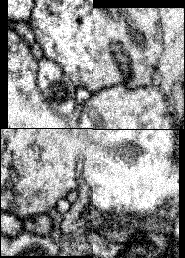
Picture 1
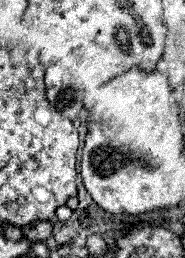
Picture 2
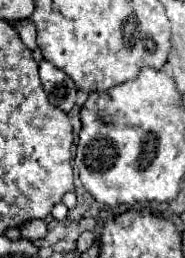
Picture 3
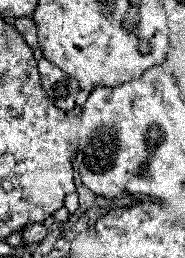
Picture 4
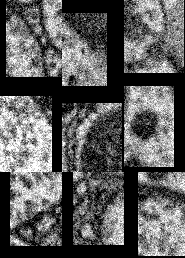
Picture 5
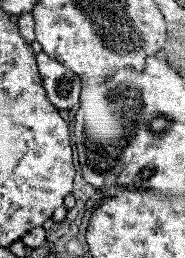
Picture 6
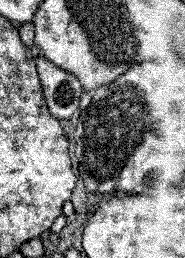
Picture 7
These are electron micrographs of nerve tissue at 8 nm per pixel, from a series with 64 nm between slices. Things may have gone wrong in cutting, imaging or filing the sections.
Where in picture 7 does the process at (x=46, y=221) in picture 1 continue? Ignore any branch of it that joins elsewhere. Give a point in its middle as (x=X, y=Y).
(x=33, y=249)

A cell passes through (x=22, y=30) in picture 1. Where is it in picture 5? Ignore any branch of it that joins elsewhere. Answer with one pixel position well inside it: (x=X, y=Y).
(x=32, y=14)

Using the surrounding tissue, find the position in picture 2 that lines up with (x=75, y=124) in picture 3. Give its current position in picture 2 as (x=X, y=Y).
(x=81, y=128)

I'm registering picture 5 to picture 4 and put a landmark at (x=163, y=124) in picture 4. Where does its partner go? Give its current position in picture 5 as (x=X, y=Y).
(x=151, y=118)

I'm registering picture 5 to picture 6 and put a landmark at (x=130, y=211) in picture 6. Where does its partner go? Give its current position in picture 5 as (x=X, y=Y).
(x=144, y=209)

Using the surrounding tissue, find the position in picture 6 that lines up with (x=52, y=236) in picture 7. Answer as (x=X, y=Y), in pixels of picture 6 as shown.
(x=53, y=228)

